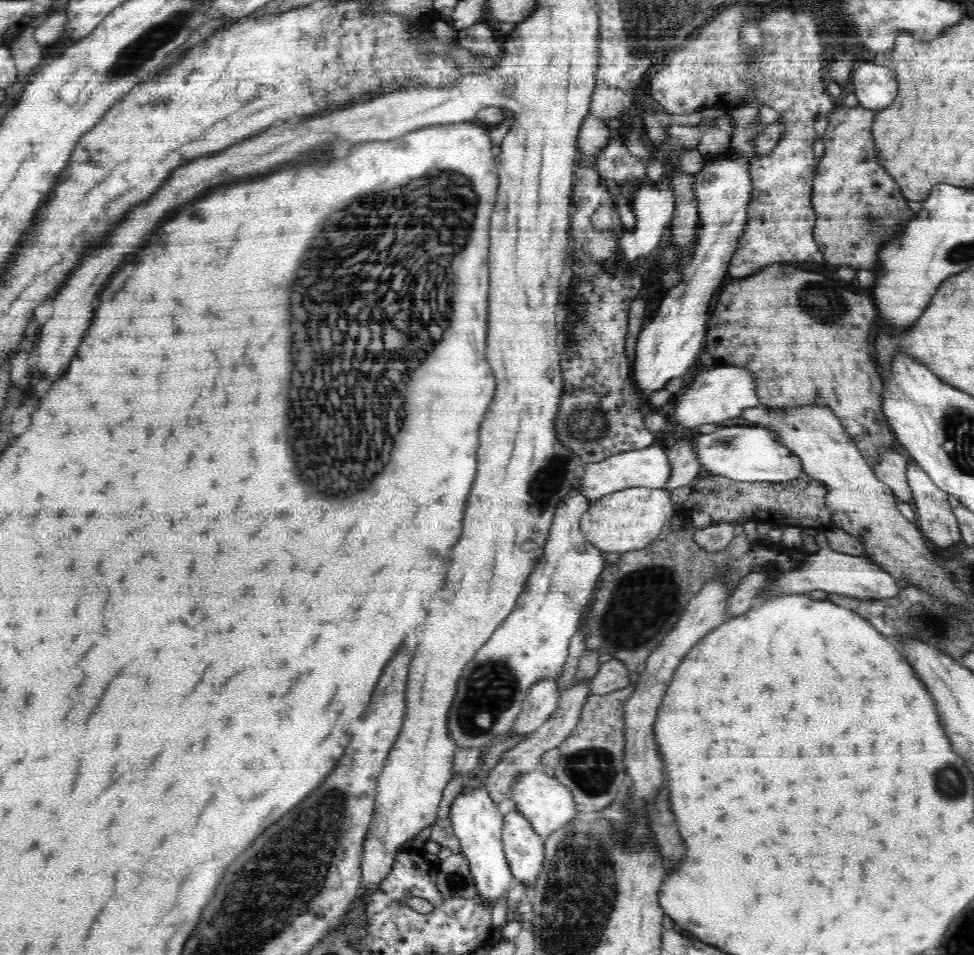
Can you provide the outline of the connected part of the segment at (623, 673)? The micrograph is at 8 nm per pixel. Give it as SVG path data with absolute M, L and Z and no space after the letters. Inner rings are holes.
M620 660L601 663L596 676L588 682L588 695L604 695L630 686L630 671Z

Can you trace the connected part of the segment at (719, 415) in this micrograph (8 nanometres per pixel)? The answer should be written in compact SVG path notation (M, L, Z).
M714 366L710 370L700 370L690 387L684 388L680 394L677 399L672 399L677 404L675 417L679 424L689 430L695 426L712 428L722 420L738 418L746 408L760 407L754 376L750 370L740 366Z

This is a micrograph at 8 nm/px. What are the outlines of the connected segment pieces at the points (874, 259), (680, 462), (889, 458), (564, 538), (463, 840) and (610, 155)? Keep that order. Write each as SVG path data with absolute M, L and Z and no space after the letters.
M858 104L853 108L835 106L828 114L828 125L822 139L825 151L815 164L811 203L816 217L813 237L824 256L823 261L832 266L851 266L856 270L878 272L880 248L900 238L906 224L914 218L908 202L900 194L900 188L878 160L878 150L872 140L872 125L877 113Z
M682 438L678 444L674 444L674 448L668 450L667 458L672 466L672 473L666 490L691 486L700 477L702 466L692 444L688 438Z
M886 449L881 454L876 468L873 468L876 477L892 490L900 502L912 504L912 489L910 489L906 477L908 458L903 456L900 450L894 449Z
M576 485L574 490L560 501L542 556L527 578L523 592L520 593L512 612L500 626L496 627L488 642L480 647L471 662L464 667L447 722L449 735L458 747L490 746L498 734L511 730L530 687L542 679L556 679L562 673L562 666L568 656L570 638L584 623L596 592L596 585L604 577L603 570L608 568L604 562L604 553L588 542L581 531L582 515L591 503Z
M483 785L480 788L464 787L453 800L449 817L452 821L452 828L460 841L460 853L468 861L477 894L481 896L485 904L494 904L515 884L502 842L504 814L492 802L491 796L488 796L487 789Z
M610 142L596 156L593 169L614 186L634 179L634 182L649 183L646 165L639 157L631 155L622 142Z

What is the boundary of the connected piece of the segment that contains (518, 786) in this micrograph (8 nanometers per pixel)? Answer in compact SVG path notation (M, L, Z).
M541 770L524 772L512 784L512 802L515 807L528 819L528 823L543 839L552 836L556 830L566 828L576 818L576 805L574 797L564 784L559 784L556 778L548 778Z

